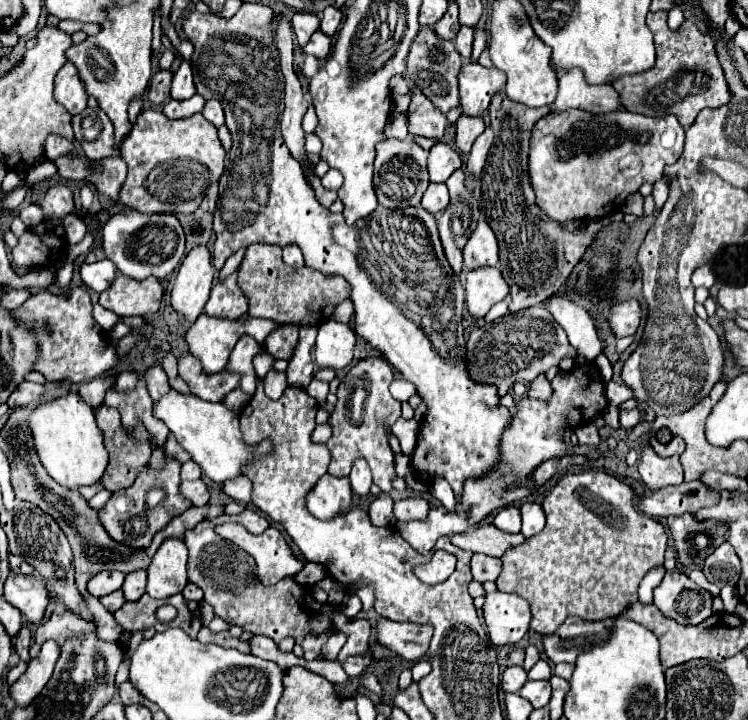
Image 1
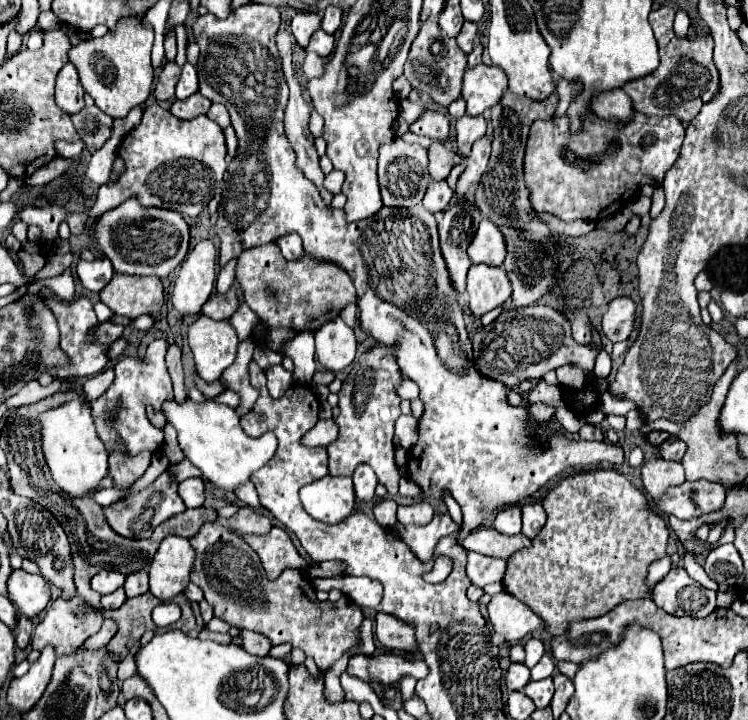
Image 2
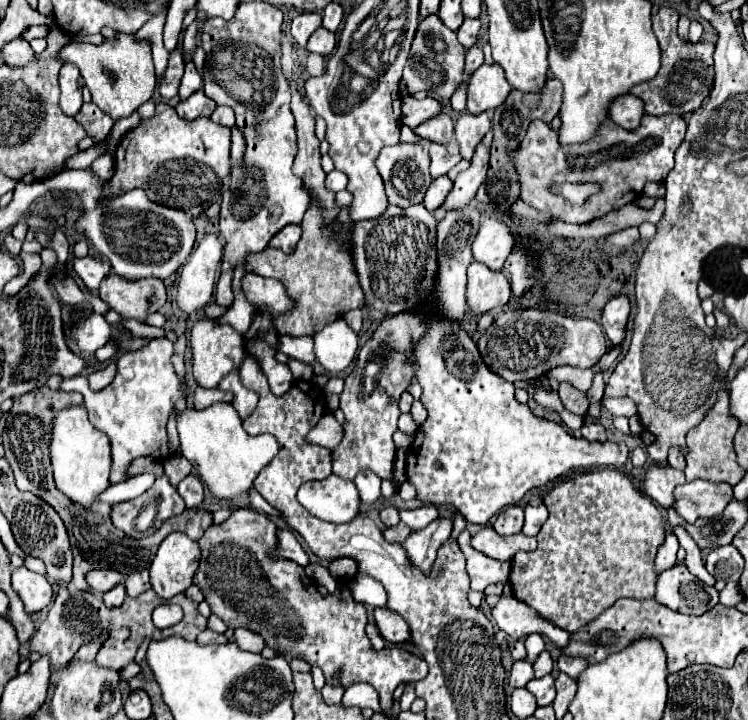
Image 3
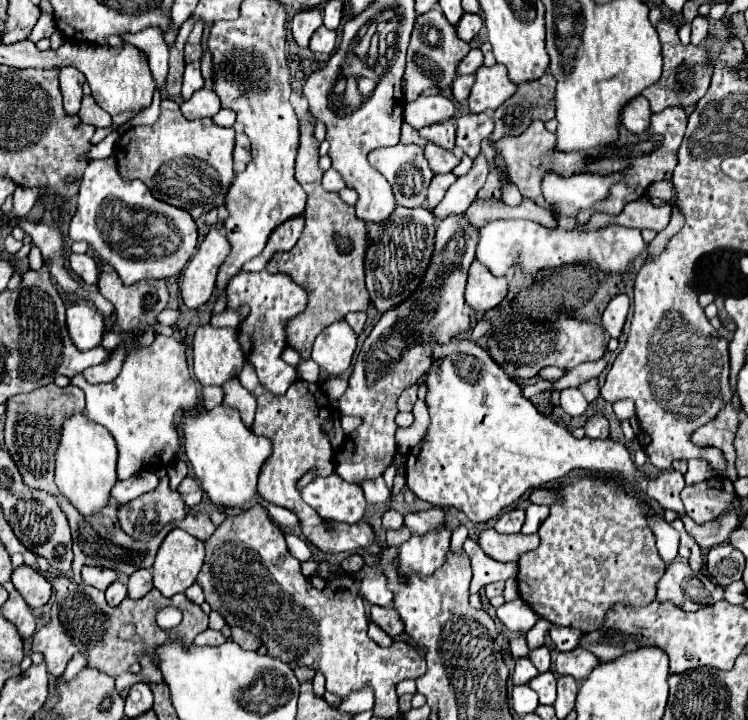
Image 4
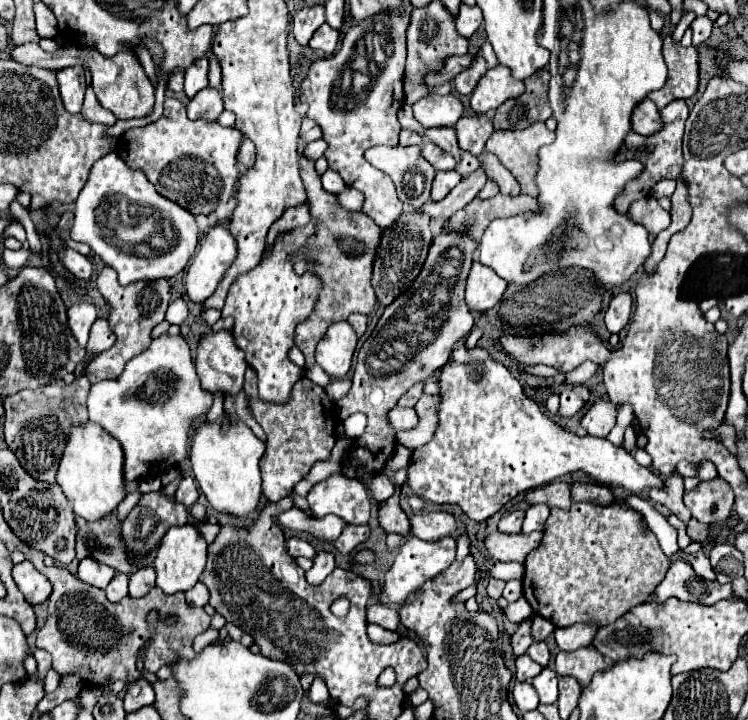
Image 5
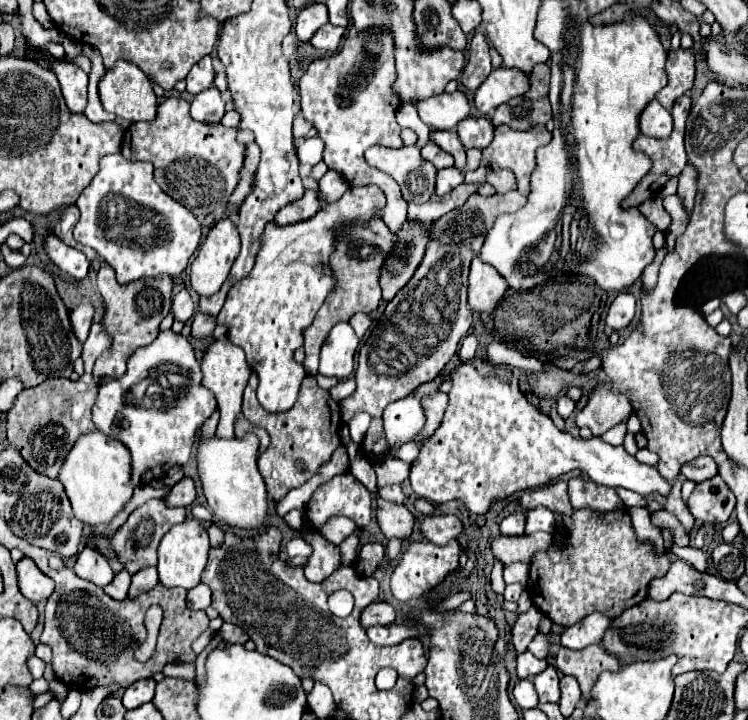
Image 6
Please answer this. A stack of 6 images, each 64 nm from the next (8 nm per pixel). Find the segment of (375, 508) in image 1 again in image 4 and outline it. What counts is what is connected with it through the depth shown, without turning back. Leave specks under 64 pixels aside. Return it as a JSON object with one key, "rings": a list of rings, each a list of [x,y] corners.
{"rings":[[[386,510],[384,516],[382,516],[382,524],[386,530],[400,530],[404,526],[404,516],[396,510]]]}

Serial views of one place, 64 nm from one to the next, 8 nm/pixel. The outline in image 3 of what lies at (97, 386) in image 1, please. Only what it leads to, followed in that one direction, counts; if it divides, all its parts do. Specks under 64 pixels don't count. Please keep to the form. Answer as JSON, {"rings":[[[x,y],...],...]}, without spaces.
{"rings":[[[116,362],[104,366],[104,368],[96,368],[88,372],[88,382],[92,386],[92,390],[100,390],[104,386],[108,386],[116,376]]]}

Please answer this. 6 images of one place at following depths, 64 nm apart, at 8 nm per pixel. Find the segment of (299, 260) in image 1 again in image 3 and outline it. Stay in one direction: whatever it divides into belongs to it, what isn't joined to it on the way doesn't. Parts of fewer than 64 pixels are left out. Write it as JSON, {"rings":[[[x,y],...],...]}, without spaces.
{"rings":[[[288,224],[270,240],[268,246],[270,248],[280,248],[284,254],[290,254],[296,248],[296,242],[300,240],[300,234],[302,234],[300,224]]]}

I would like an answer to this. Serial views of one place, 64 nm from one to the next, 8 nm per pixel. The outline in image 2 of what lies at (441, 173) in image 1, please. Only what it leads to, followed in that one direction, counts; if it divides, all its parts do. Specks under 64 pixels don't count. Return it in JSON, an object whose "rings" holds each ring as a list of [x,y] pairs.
{"rings":[[[432,142],[428,148],[428,154],[430,154],[428,170],[432,180],[444,180],[450,174],[450,170],[462,160],[458,154],[448,152],[442,142]]]}

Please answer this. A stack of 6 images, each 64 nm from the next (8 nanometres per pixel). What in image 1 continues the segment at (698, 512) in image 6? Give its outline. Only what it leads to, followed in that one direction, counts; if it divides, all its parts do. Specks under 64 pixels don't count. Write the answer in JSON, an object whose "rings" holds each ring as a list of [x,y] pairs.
{"rings":[[[700,480],[682,482],[680,486],[660,488],[658,492],[646,492],[638,500],[638,508],[652,518],[682,516],[684,512],[694,514],[700,508],[720,502],[720,492],[706,486]]]}

